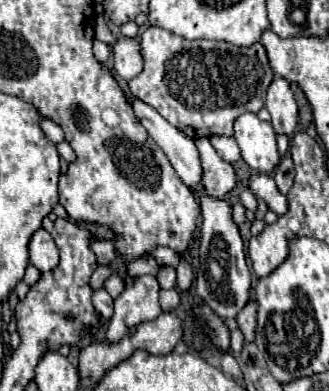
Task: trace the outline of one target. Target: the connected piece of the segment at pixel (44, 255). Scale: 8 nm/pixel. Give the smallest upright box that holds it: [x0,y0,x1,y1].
[29,228,59,272]

